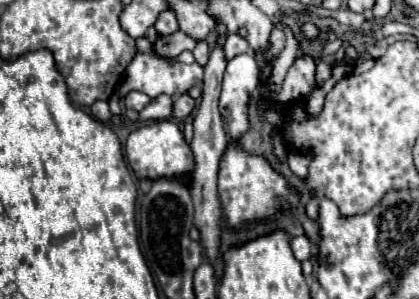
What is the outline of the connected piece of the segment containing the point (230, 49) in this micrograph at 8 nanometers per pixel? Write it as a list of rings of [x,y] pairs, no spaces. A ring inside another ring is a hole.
[[[234,33],[228,35],[228,39],[224,43],[224,57],[226,57],[226,61],[234,59],[240,53],[248,53],[248,51],[250,51],[250,47],[248,47],[248,43],[242,37],[238,37]]]

